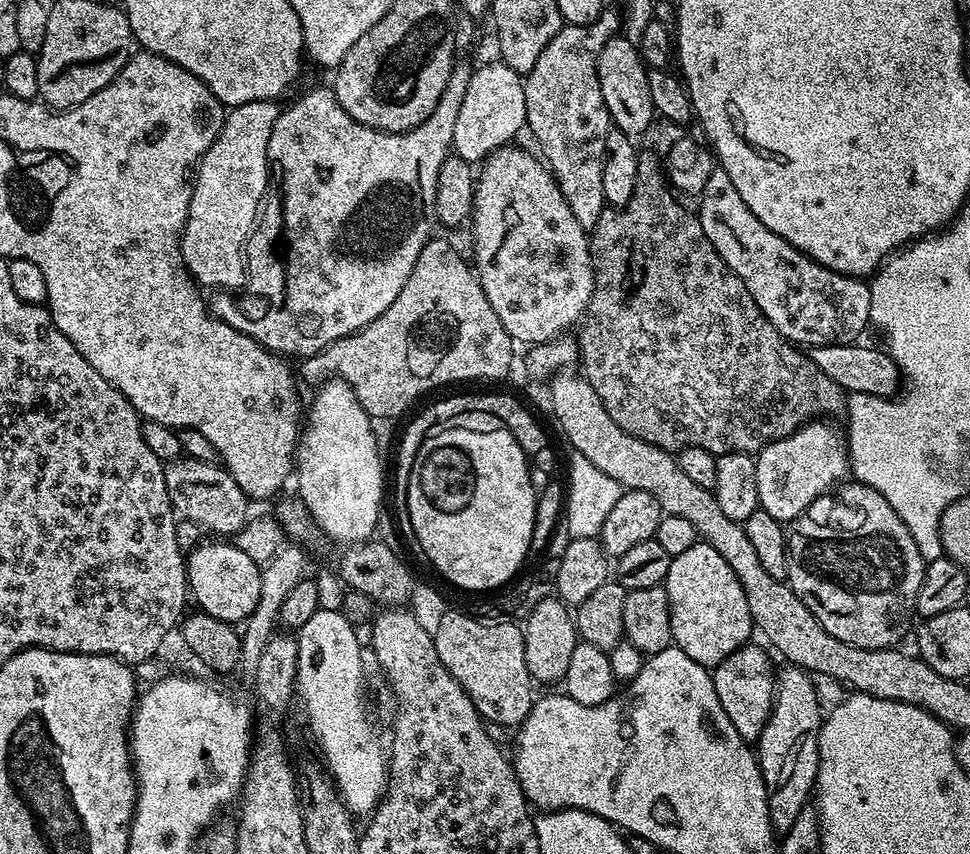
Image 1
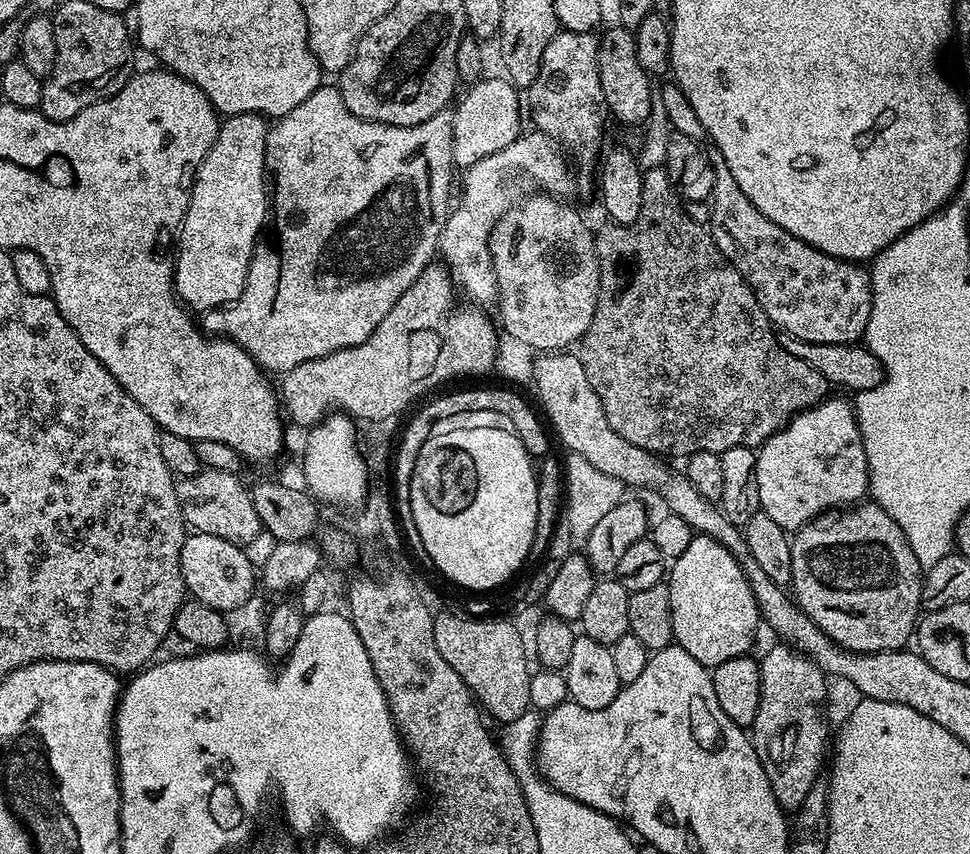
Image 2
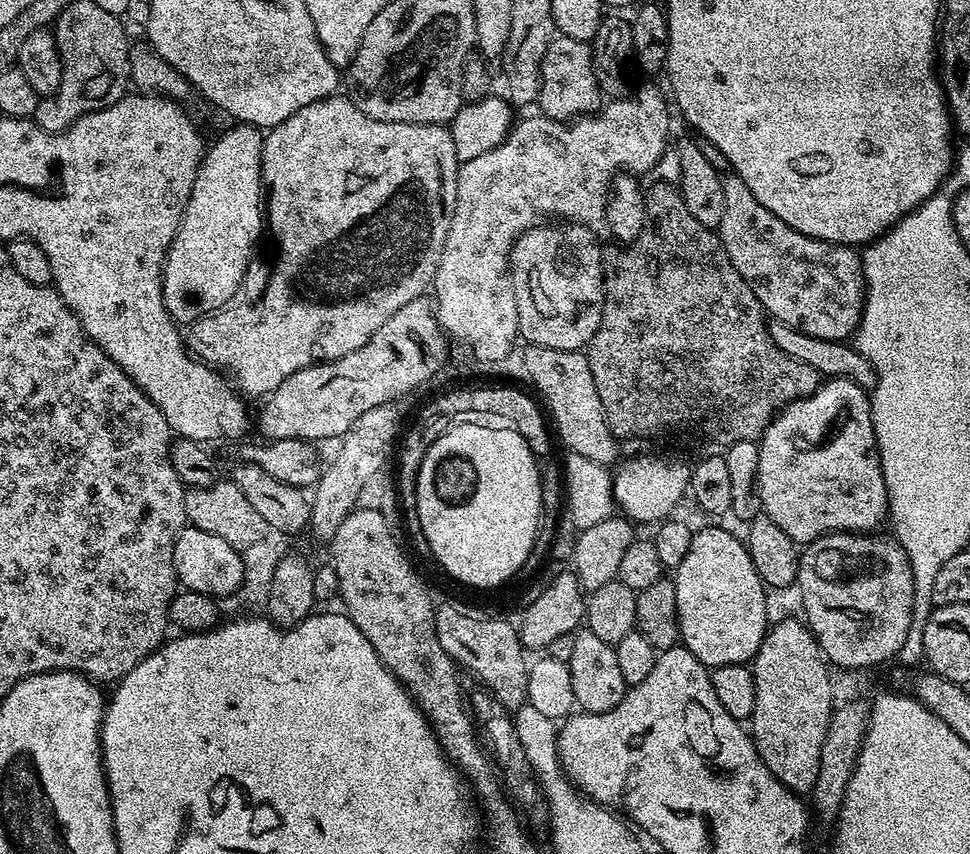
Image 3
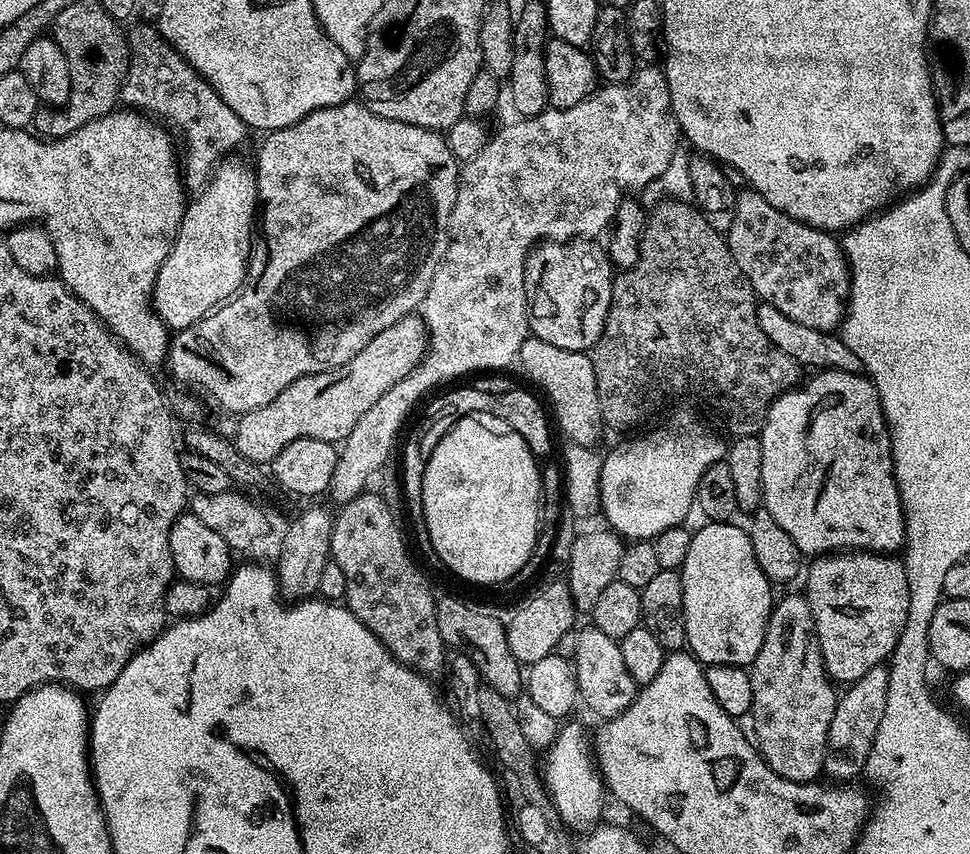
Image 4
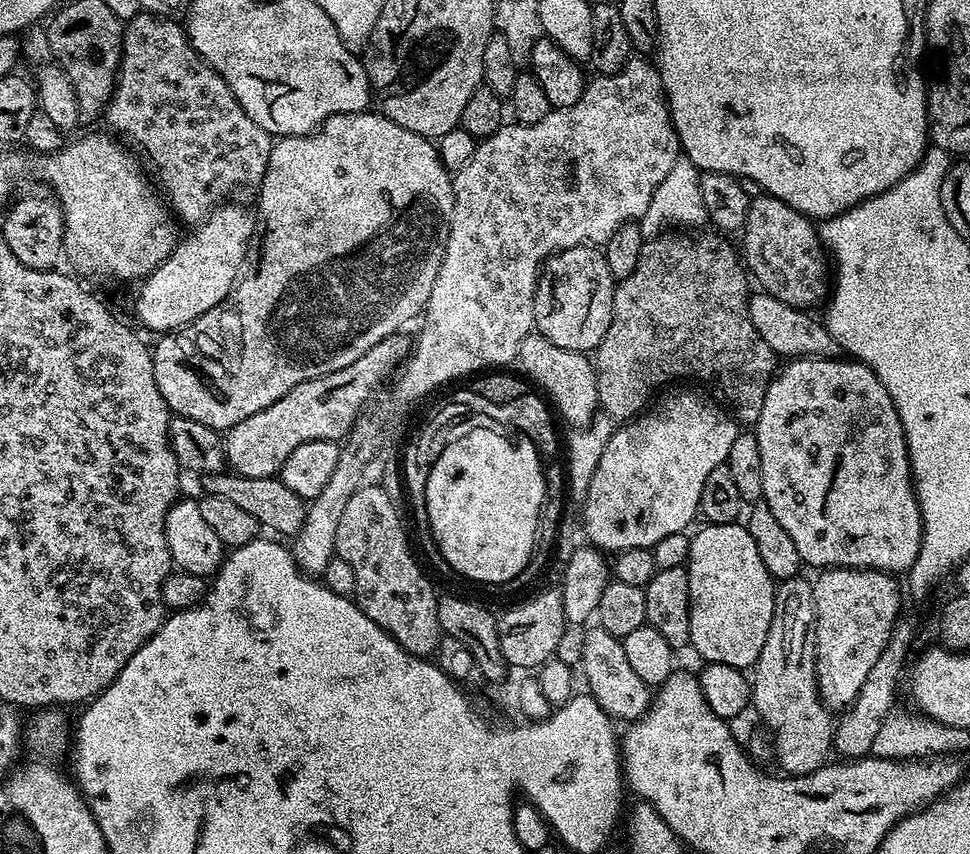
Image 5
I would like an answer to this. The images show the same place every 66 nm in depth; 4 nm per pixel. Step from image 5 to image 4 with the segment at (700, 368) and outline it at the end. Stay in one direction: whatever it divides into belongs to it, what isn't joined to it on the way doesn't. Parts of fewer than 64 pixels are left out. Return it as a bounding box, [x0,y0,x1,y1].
[590,198,802,437]

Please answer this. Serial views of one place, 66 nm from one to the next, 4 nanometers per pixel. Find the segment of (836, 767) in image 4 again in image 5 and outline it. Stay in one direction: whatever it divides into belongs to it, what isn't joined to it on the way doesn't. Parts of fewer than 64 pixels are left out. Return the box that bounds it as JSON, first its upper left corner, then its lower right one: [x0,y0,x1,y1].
[832,618,916,758]

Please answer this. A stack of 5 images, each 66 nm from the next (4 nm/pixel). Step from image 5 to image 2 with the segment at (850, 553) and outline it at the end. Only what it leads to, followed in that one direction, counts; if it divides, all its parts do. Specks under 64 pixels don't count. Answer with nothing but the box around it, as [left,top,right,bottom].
[756,398,869,530]

